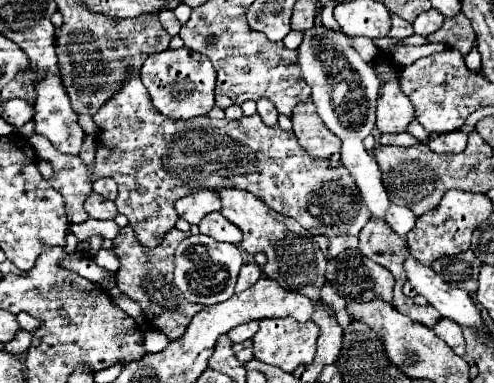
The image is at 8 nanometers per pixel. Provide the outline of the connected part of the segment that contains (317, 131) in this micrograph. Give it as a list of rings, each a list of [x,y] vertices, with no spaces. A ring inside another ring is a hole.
[[[309,98],[309,102],[299,102],[299,106],[295,106],[291,120],[293,120],[293,132],[299,140],[299,144],[311,156],[327,158],[327,156],[333,156],[341,148],[339,138],[331,130],[327,130],[327,126],[319,118],[311,98]]]

